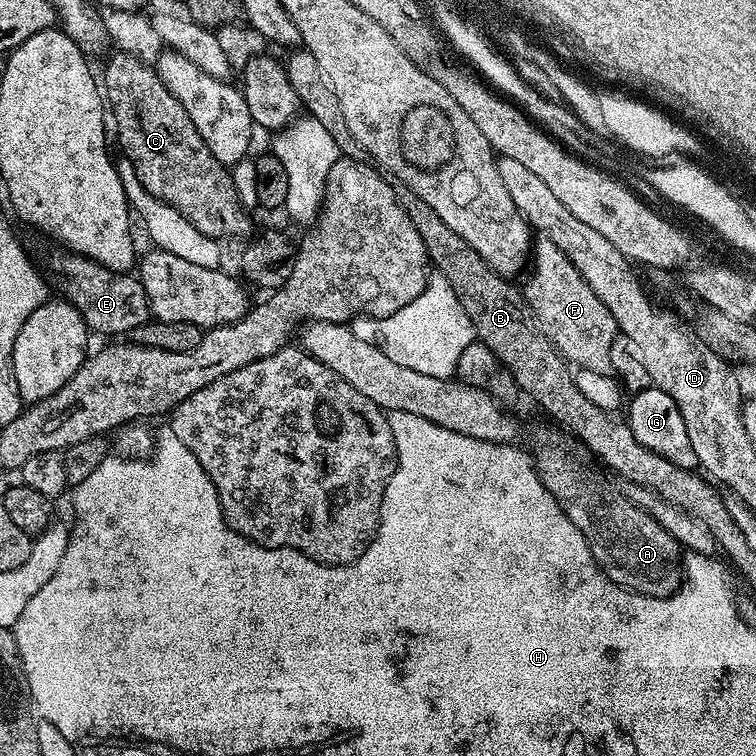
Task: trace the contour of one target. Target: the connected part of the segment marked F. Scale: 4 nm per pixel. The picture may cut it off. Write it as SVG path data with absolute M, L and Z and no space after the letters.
M537 239L530 256L530 268L531 264L532 273L528 281L522 284L522 295L536 324L544 331L544 337L556 347L569 365L597 372L600 376L609 375L612 372L608 361L610 342L614 342L618 335L614 314L602 306L602 298L590 290L586 278L582 278L574 262L570 262L570 258L566 258L566 254L558 250L554 242Z

